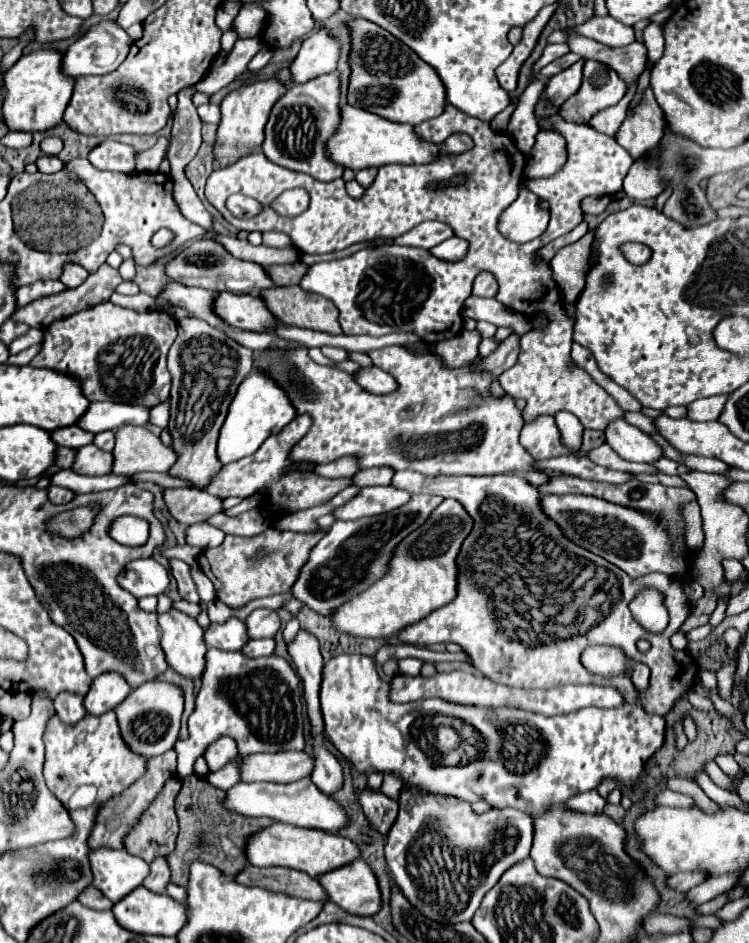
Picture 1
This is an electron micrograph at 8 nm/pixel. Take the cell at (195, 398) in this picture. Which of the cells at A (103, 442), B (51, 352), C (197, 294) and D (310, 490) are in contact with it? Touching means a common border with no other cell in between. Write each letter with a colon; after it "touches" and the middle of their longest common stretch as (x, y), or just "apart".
A: apart
B: touches (166, 358)
C: touches (207, 322)
D: touches (213, 477)

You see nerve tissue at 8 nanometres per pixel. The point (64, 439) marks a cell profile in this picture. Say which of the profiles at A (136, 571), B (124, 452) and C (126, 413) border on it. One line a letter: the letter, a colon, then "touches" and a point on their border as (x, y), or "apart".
A: apart
B: apart
C: touches (85, 429)

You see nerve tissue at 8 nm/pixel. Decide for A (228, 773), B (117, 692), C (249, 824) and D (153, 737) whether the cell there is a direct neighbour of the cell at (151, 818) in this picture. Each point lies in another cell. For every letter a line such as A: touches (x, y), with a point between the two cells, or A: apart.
A: apart
B: apart
C: touches (174, 806)
D: apart

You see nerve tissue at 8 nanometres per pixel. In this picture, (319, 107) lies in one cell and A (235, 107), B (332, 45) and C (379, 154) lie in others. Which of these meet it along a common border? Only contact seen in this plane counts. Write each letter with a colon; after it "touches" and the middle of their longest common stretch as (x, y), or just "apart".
A: touches (269, 115)
B: touches (315, 77)
C: touches (329, 139)

